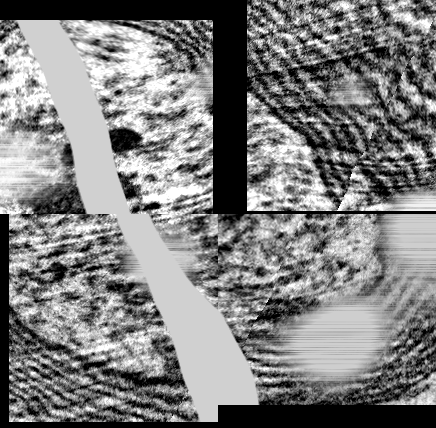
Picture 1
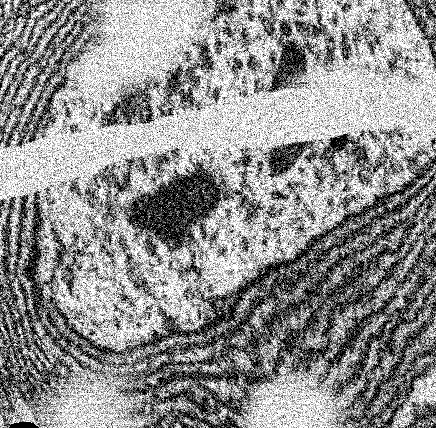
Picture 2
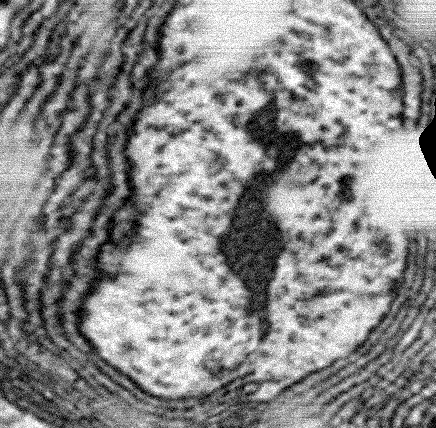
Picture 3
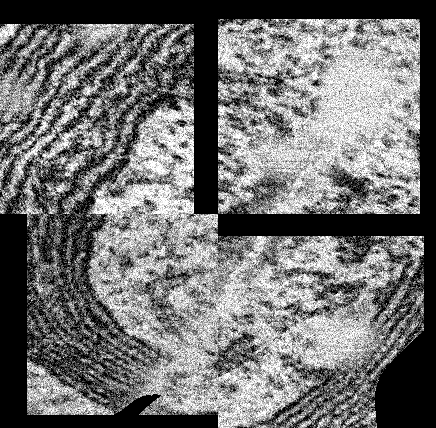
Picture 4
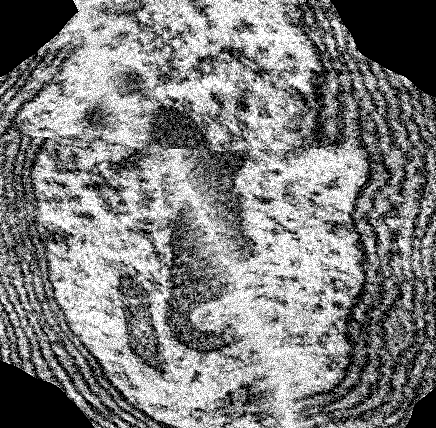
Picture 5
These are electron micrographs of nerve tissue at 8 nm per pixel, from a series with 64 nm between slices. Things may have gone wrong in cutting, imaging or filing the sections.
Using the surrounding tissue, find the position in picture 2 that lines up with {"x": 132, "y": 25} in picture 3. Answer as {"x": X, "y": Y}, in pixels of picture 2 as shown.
{"x": 413, "y": 232}

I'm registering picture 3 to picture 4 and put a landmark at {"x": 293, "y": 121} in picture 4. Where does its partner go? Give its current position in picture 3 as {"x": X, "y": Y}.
{"x": 246, "y": 74}

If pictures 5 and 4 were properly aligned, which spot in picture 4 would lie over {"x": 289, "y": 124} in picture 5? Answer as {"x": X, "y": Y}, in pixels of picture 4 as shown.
{"x": 185, "y": 91}

